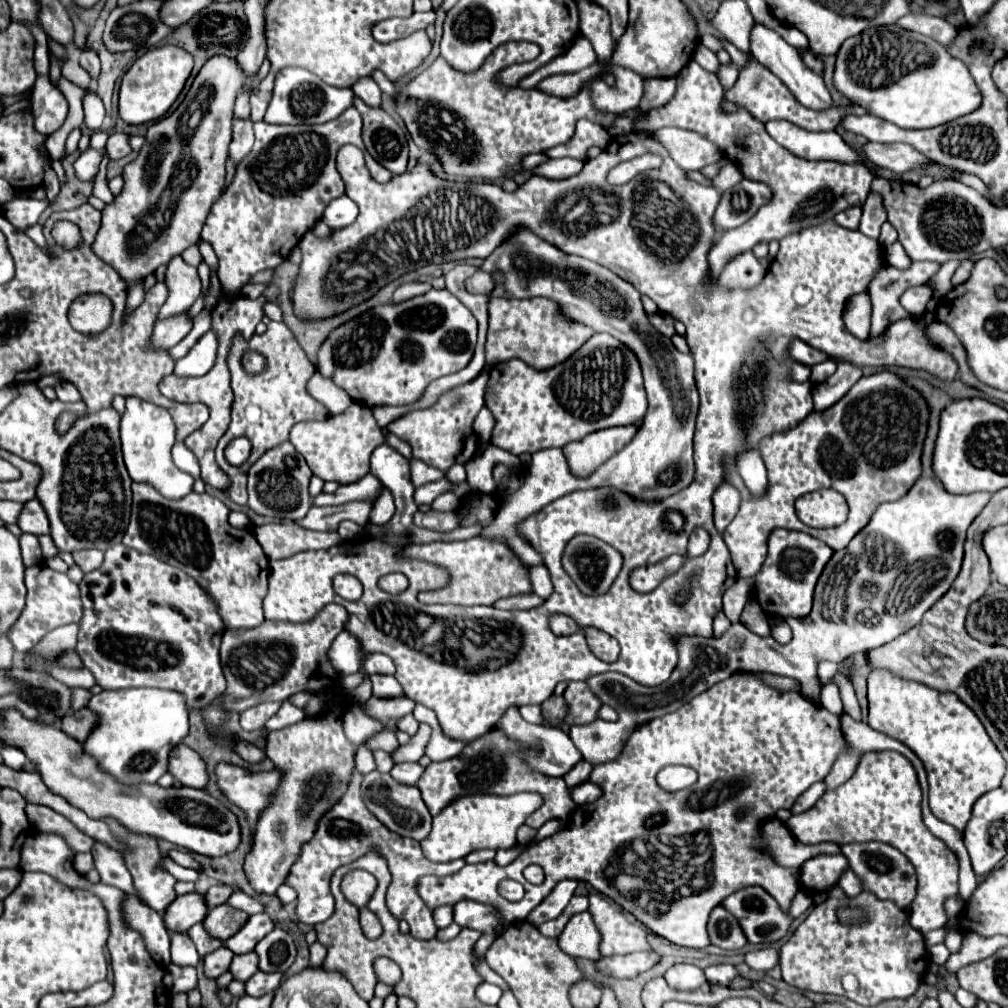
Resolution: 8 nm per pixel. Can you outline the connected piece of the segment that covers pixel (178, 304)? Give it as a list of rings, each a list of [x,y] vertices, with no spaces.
[[[173,256],[167,264],[165,284],[169,288],[169,312],[159,312],[159,318],[185,312],[201,294],[201,280],[195,266],[189,266],[181,256]]]

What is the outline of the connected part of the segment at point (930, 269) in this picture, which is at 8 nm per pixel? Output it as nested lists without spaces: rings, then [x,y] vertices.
[[[913,262],[907,270],[885,266],[869,286],[873,304],[871,336],[879,336],[893,320],[909,318],[911,314],[899,304],[899,296],[911,286],[925,284],[925,280],[929,280],[937,270],[937,262]]]

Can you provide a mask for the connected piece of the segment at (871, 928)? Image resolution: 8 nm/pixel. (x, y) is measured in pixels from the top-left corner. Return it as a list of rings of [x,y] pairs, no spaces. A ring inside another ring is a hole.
[[[841,886],[829,888],[825,902],[813,906],[807,920],[797,928],[789,942],[781,948],[783,980],[799,990],[847,996],[861,1006],[877,1006],[885,1000],[905,1000],[913,996],[931,964],[923,934],[911,928],[905,910],[891,900],[877,900],[871,892],[861,892],[849,898]],[[839,906],[869,908],[869,922],[861,926],[845,926],[835,918]],[[853,974],[859,982],[855,992],[845,992],[841,978]]]

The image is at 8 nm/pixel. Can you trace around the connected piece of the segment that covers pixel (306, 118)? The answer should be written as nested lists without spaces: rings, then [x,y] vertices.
[[[283,68],[275,78],[273,98],[265,114],[267,124],[321,124],[341,116],[353,106],[353,90],[333,88],[305,68]]]

